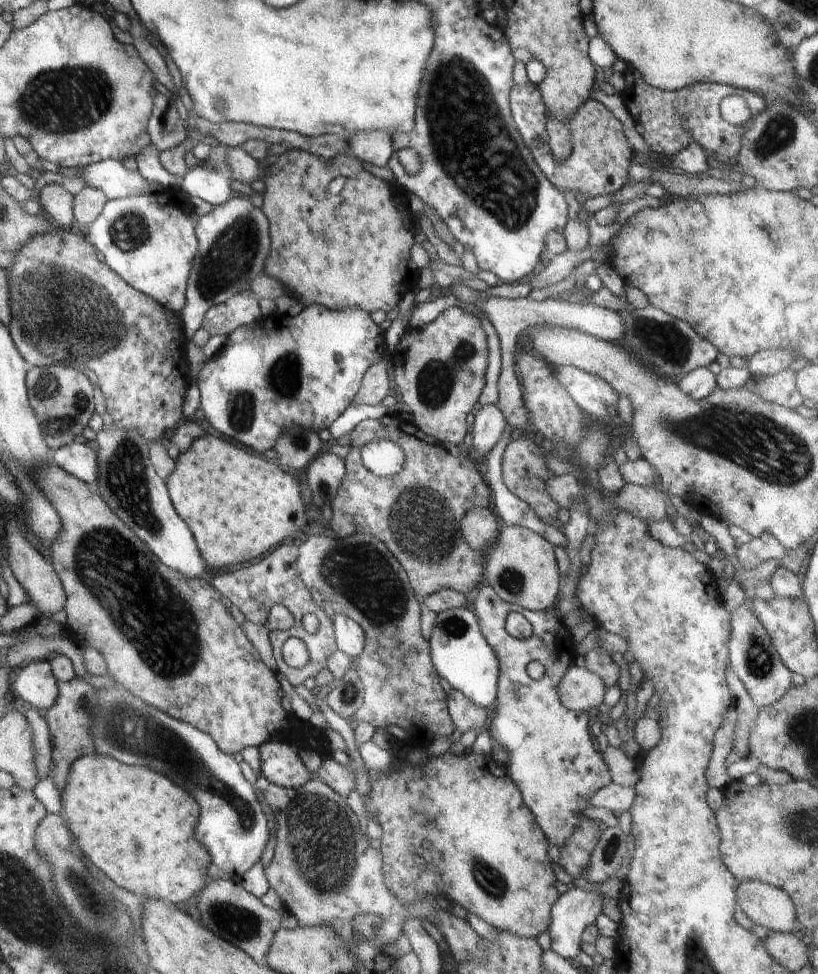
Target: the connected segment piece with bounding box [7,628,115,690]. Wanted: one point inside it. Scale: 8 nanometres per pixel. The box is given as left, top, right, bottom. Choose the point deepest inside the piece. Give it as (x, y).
(31, 646)

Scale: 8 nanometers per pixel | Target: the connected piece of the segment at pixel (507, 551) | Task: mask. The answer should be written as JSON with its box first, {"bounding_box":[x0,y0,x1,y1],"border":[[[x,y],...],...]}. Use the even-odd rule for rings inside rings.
{"bounding_box":[485,522,560,611],"border":[[[501,522],[500,534],[488,552],[485,576],[494,592],[504,601],[531,611],[555,608],[559,594],[560,574],[552,544],[538,532]]]}

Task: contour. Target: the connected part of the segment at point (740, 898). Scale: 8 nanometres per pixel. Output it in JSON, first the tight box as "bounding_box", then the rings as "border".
{"bounding_box":[735,880,796,933],"border":[[[743,880],[736,888],[735,901],[755,925],[779,933],[793,933],[796,912],[789,894],[782,889]]]}

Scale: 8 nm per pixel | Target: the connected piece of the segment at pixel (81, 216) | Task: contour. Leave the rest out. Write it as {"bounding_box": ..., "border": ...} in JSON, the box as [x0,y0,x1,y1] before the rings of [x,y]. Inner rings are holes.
{"bounding_box":[73,187,108,230],"border":[[[84,187],[75,194],[73,196],[73,214],[76,228],[82,230],[92,224],[100,216],[106,202],[108,199],[97,188]]]}

